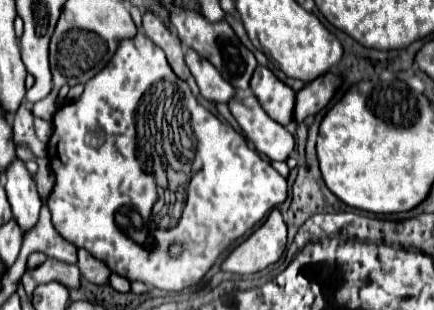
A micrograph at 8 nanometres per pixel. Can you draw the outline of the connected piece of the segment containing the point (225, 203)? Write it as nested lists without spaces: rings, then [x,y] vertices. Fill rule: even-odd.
[[[142,32],[136,34],[136,40],[120,44],[108,68],[84,84],[80,98],[60,106],[52,124],[54,132],[48,142],[48,160],[54,174],[54,188],[48,196],[52,224],[70,244],[92,252],[114,274],[130,282],[144,282],[166,292],[180,292],[198,284],[232,242],[248,234],[270,210],[288,198],[286,180],[268,162],[260,160],[258,152],[248,148],[246,140],[230,124],[220,122],[210,110],[198,104],[188,84],[168,68],[164,52]],[[150,148],[174,150],[174,168],[180,174],[184,172],[182,188],[166,188],[166,210],[162,208],[160,214],[156,214],[160,198],[152,170],[152,162],[158,156],[150,156]],[[180,198],[182,210],[174,210]],[[174,242],[182,244],[182,254],[176,258],[168,256],[168,246]]]

